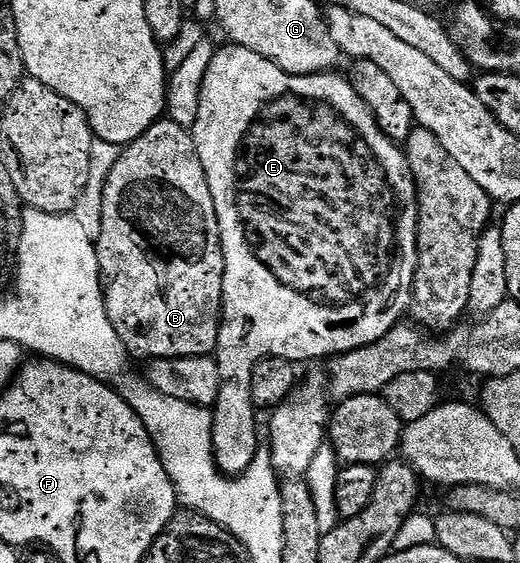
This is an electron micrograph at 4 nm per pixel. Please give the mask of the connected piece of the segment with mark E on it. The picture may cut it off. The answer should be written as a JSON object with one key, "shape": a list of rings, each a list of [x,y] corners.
{"shape":[[[233,43],[227,44],[227,46],[227,49],[223,49],[222,47],[217,50],[217,53],[212,59],[211,66],[208,67],[207,75],[204,76],[203,87],[200,91],[199,115],[196,117],[196,123],[192,132],[194,142],[196,143],[196,151],[200,155],[200,163],[206,172],[208,187],[212,191],[212,203],[216,207],[216,219],[218,220],[220,239],[222,240],[222,254],[224,255],[224,263],[226,264],[224,267],[224,291],[222,292],[222,326],[218,332],[218,347],[216,350],[216,360],[220,367],[222,387],[220,389],[220,395],[212,407],[214,414],[212,443],[215,446],[214,458],[218,464],[219,472],[227,475],[237,475],[245,472],[260,448],[260,442],[258,442],[258,421],[254,418],[256,409],[252,404],[252,371],[258,361],[262,361],[266,357],[287,357],[289,361],[295,363],[314,361],[317,357],[333,359],[343,353],[351,353],[354,349],[368,347],[372,343],[384,339],[384,335],[388,335],[388,331],[392,331],[395,325],[399,324],[399,322],[405,318],[402,316],[407,316],[410,308],[410,300],[414,298],[414,280],[416,279],[416,267],[418,266],[418,192],[416,191],[414,176],[410,170],[410,164],[406,158],[403,146],[399,144],[399,142],[388,139],[388,135],[384,135],[384,131],[380,131],[380,127],[376,123],[376,119],[372,115],[368,103],[364,103],[364,99],[360,99],[360,95],[356,93],[354,86],[350,84],[345,76],[337,77],[339,74],[334,71],[329,73],[313,73],[312,75],[292,75],[288,71],[276,67],[276,63],[272,63],[268,59],[256,55],[256,51],[248,51],[244,47]]]}

